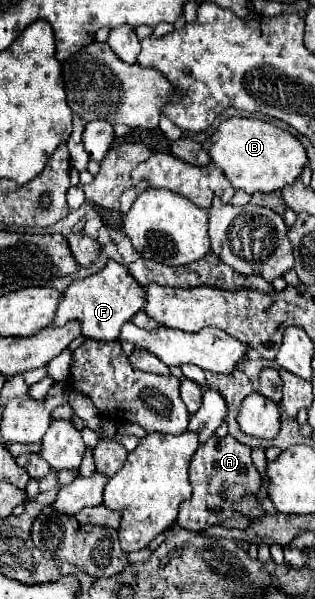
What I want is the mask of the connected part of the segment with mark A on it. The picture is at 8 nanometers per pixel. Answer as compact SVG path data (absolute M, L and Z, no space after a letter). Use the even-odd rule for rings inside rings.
M213 436L197 448L189 466L189 482L193 486L193 496L189 502L181 504L177 524L193 532L203 532L205 528L217 526L225 518L231 518L235 514L233 506L229 506L229 502L225 502L225 496L221 494L225 486L241 484L249 488L249 492L255 496L259 496L259 490L261 490L261 476L251 460L251 448L237 442L233 436L223 436L223 438Z

